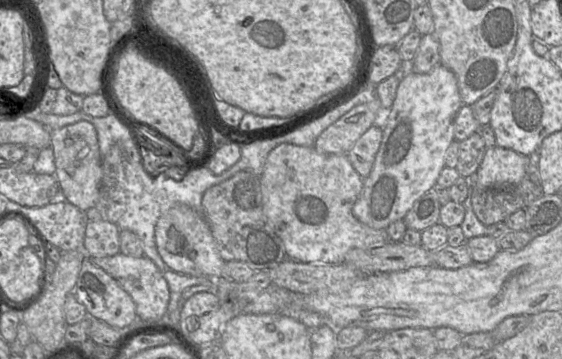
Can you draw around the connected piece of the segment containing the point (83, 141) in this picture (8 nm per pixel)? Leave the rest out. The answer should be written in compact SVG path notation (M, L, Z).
M78 121L51 130L50 147L54 154L56 167L54 176L60 189L60 198L83 212L88 211L99 198L103 178L102 155L94 125L88 121Z

